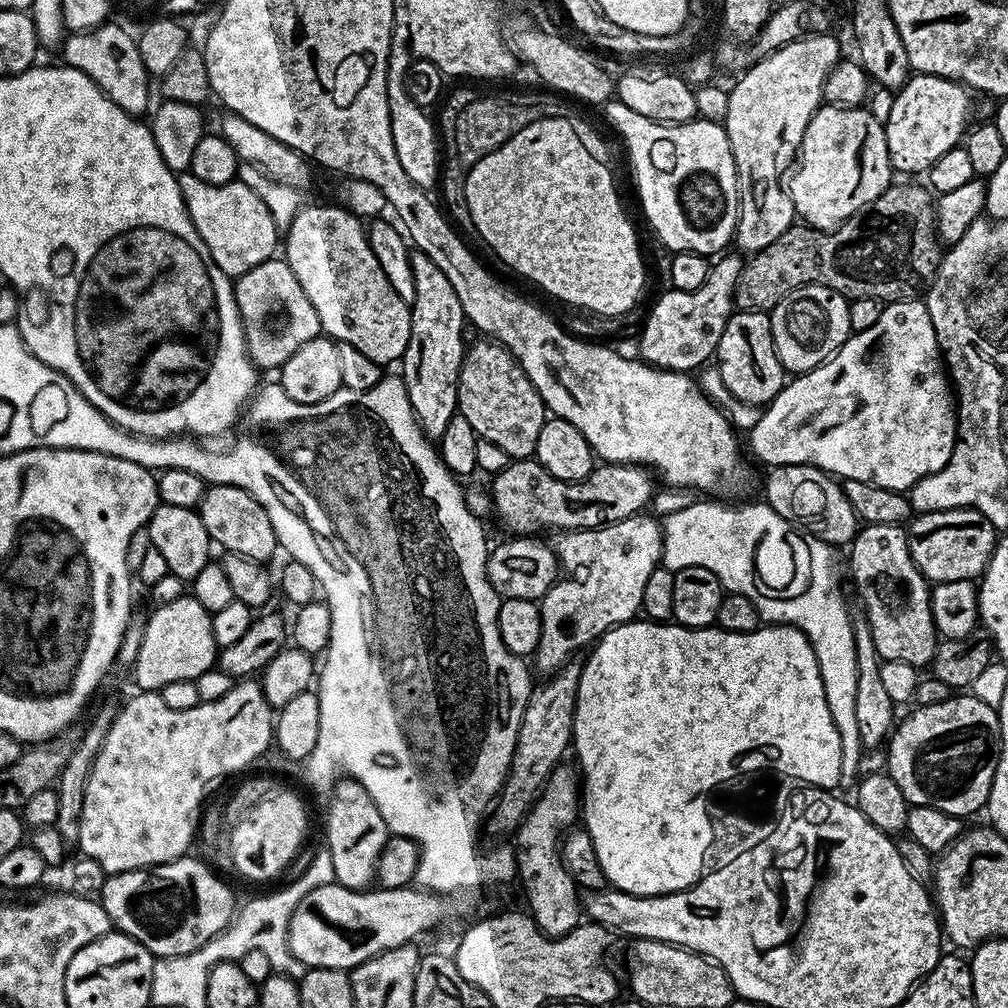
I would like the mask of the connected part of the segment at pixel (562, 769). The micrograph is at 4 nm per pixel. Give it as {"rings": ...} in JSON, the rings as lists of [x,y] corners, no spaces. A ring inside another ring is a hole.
{"rings":[[[561,762],[556,765],[540,797],[532,803],[528,817],[514,833],[516,871],[518,881],[524,887],[524,896],[528,899],[527,911],[547,936],[565,936],[582,923],[582,900],[578,895],[578,885],[560,858],[562,837],[575,825],[572,823],[582,809],[582,780],[577,769],[569,764]]]}

